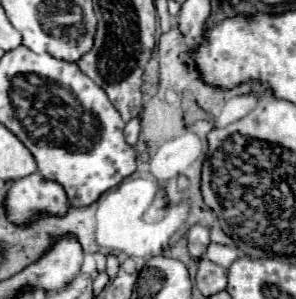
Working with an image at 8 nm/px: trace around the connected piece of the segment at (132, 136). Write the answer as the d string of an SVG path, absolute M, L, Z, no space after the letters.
M132 118L132 122L128 122L126 128L124 128L126 142L128 142L130 146L136 146L136 142L138 142L138 134L140 134L140 120L138 120L138 118Z

